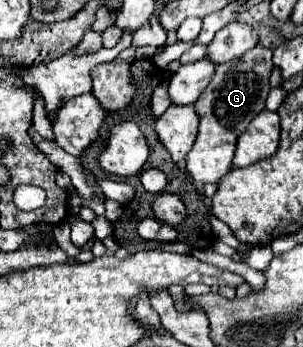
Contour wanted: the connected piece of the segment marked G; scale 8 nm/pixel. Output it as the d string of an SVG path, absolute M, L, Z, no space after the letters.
M254 46L234 64L226 62L216 68L210 86L196 100L196 110L200 116L198 138L194 148L186 158L186 170L196 180L196 184L218 184L222 176L232 170L232 156L236 150L238 136L248 128L250 120L264 110L266 94L270 92L270 70L272 70L272 50L264 46Z

